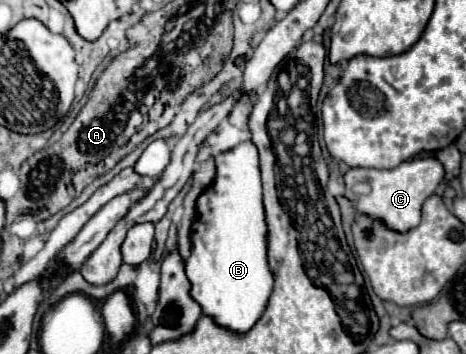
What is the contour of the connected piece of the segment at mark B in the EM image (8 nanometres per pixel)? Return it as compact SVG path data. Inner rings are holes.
M243 141L235 149L221 151L215 157L217 175L207 191L197 197L195 217L191 223L191 255L185 261L185 275L191 283L189 295L201 305L203 315L211 317L215 325L245 335L261 319L273 293L273 275L267 263L267 223L261 197L259 157L253 141Z

